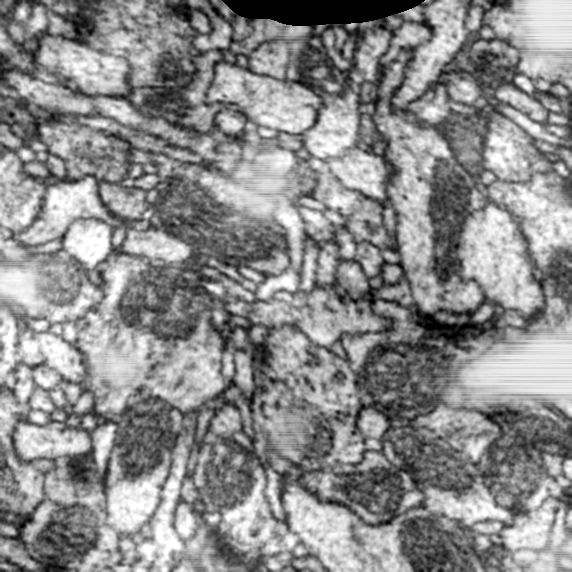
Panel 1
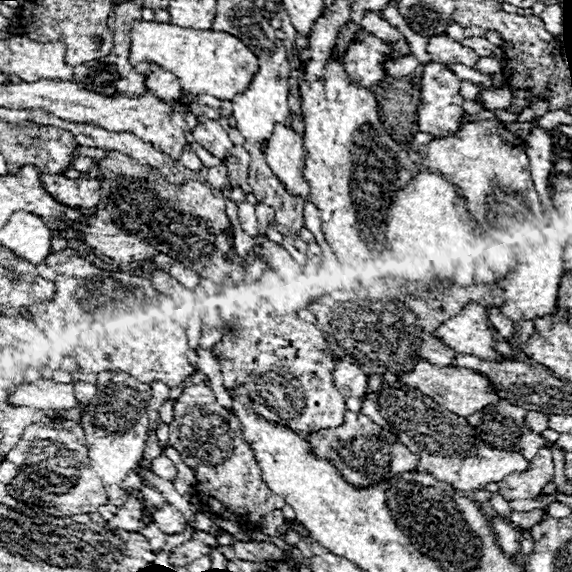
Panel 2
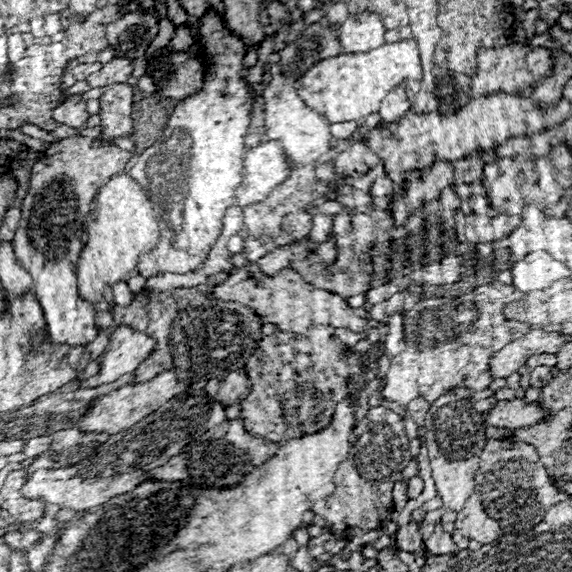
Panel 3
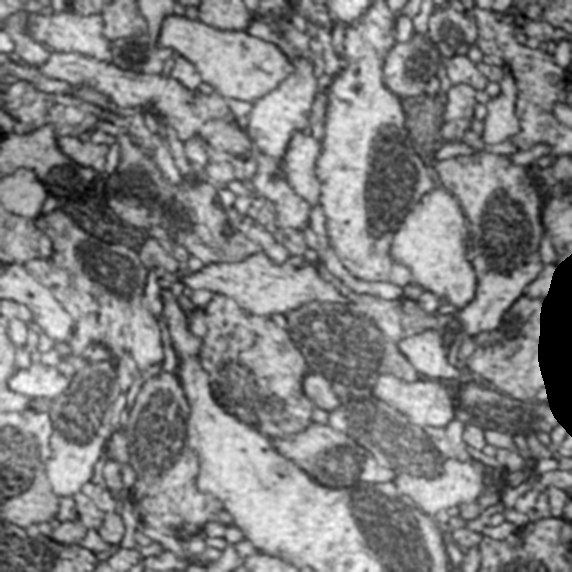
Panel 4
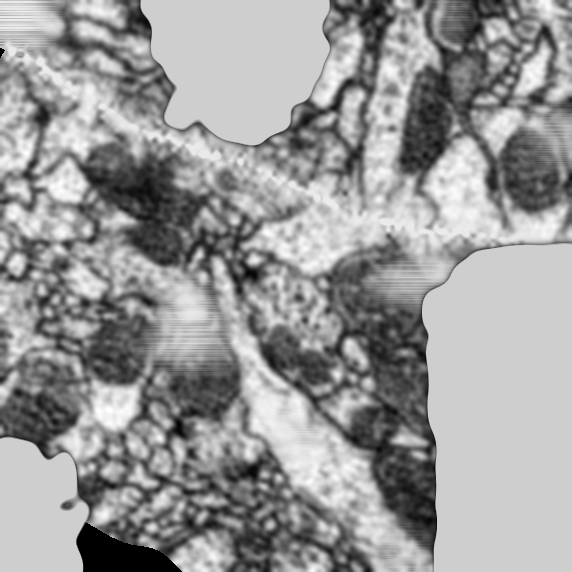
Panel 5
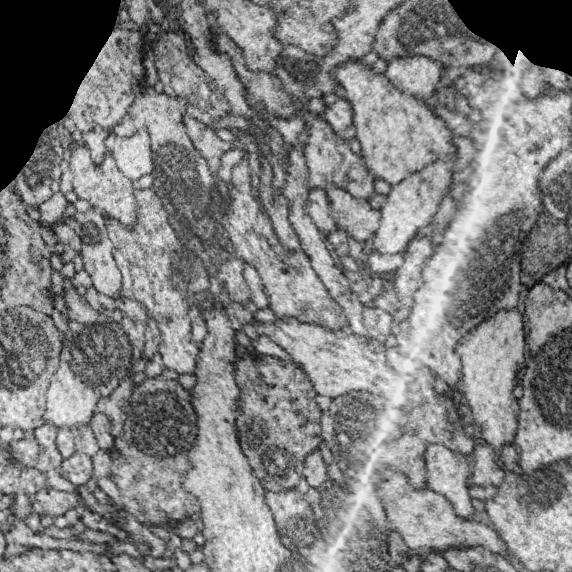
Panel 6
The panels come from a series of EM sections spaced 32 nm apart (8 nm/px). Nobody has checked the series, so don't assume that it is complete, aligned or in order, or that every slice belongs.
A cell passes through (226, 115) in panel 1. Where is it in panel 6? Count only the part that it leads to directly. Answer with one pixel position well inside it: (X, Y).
(339, 115)

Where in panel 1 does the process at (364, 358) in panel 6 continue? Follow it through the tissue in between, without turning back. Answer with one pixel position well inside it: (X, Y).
(321, 319)

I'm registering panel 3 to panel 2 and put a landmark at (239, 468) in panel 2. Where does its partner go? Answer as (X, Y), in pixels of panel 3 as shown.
(352, 481)

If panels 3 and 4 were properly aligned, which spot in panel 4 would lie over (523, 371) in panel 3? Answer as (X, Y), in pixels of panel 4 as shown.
(34, 327)

